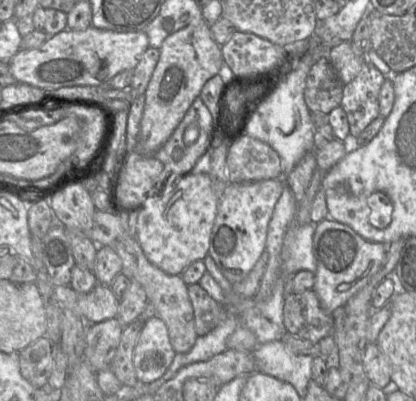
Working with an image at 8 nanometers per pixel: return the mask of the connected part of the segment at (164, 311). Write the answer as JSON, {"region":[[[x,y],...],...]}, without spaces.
{"region":[[[96,210],[89,238],[94,243],[111,247],[119,255],[123,263],[122,273],[142,285],[148,301],[155,308],[155,316],[159,316],[166,324],[174,351],[176,353],[188,352],[195,344],[198,335],[195,329],[193,306],[188,296],[188,285],[182,276],[168,274],[147,259],[135,234],[129,232],[126,215],[116,214],[110,210]]]}

